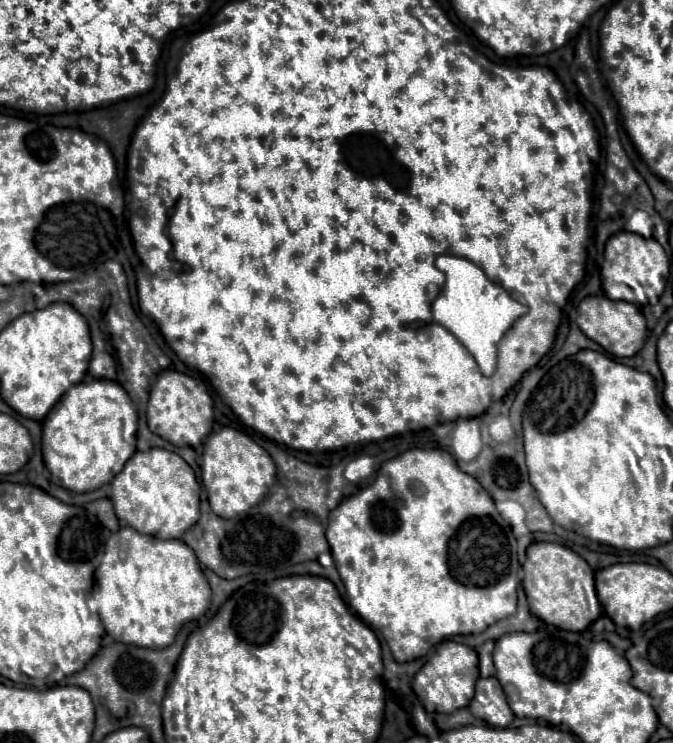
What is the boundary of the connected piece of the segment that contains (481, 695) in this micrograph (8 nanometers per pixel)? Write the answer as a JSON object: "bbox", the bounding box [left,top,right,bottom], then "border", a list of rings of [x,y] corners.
{"bbox":[468,677,514,727],"border":[[[496,677],[478,679],[476,695],[468,705],[470,713],[492,727],[508,727],[514,719],[512,709],[506,703],[504,691]]]}

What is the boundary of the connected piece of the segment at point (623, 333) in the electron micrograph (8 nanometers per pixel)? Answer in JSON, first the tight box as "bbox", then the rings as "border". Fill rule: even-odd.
{"bbox":[578,295,646,357],"border":[[[592,295],[586,297],[578,305],[578,327],[586,337],[596,341],[604,351],[614,357],[632,357],[638,353],[646,339],[646,319],[642,311],[634,303],[626,301],[612,301],[606,295]]]}

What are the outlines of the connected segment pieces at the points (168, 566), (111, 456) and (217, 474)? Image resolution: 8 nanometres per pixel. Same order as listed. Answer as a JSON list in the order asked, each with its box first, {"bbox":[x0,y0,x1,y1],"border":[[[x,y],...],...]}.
[{"bbox":[94,527,210,647],"border":[[[132,527],[110,533],[94,577],[94,601],[106,633],[120,643],[136,647],[168,647],[178,627],[204,615],[210,605],[210,585],[194,551],[184,541],[142,535]]]},{"bbox":[42,379,138,493],"border":[[[86,379],[70,387],[70,391],[42,421],[42,457],[52,475],[52,483],[74,493],[94,491],[110,483],[136,451],[137,425],[138,417],[132,400],[120,383],[110,383],[108,379]]]},{"bbox":[202,427,276,519],"border":[[[222,427],[208,435],[202,455],[202,485],[208,491],[208,503],[218,517],[230,519],[246,513],[266,495],[268,487],[274,483],[276,465],[272,457],[256,445],[248,435],[238,429]]]}]

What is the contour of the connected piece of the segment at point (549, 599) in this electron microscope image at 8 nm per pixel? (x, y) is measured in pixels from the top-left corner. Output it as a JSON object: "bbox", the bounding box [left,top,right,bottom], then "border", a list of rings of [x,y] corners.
{"bbox":[522,543,602,632],"border":[[[532,543],[528,547],[528,557],[524,563],[524,579],[522,579],[530,611],[546,621],[548,625],[562,627],[564,631],[581,632],[590,627],[602,614],[602,608],[598,601],[595,589],[594,571],[591,567],[572,549],[558,545],[558,543]]]}

